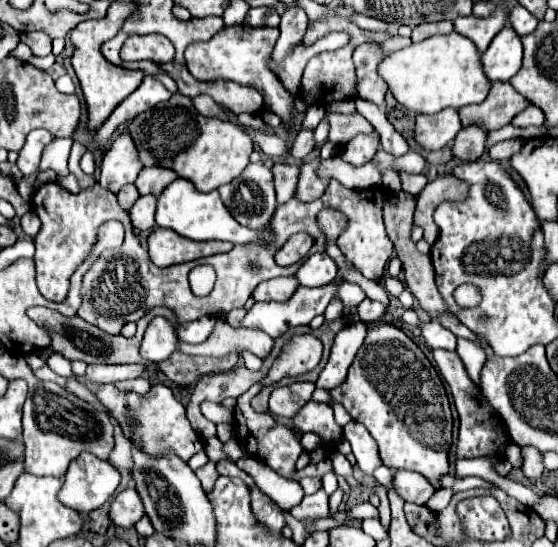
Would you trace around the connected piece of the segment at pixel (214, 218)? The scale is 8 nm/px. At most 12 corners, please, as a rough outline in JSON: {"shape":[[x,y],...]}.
{"shape":[[176,178],[158,196],[156,226],[190,240],[272,244],[268,228],[234,222],[218,190]]}

